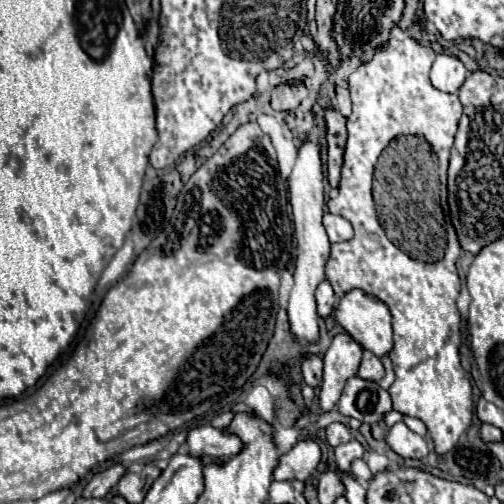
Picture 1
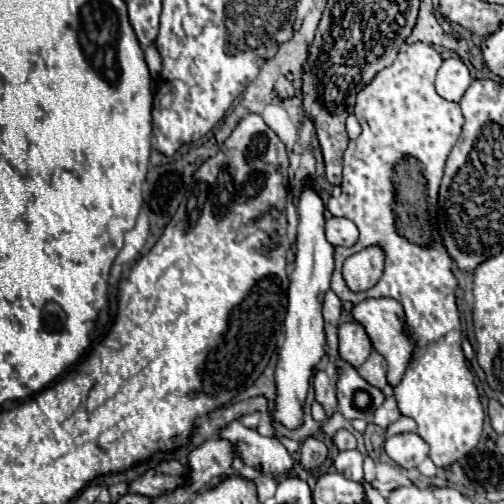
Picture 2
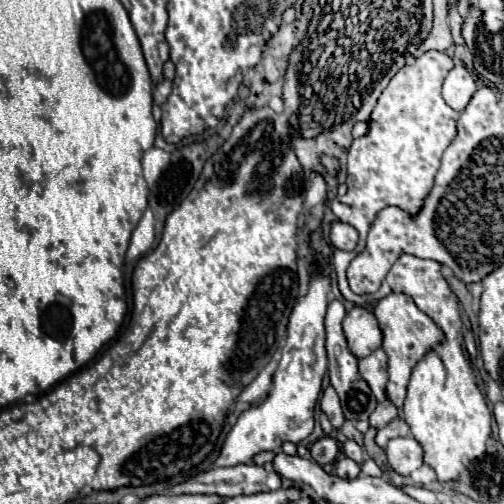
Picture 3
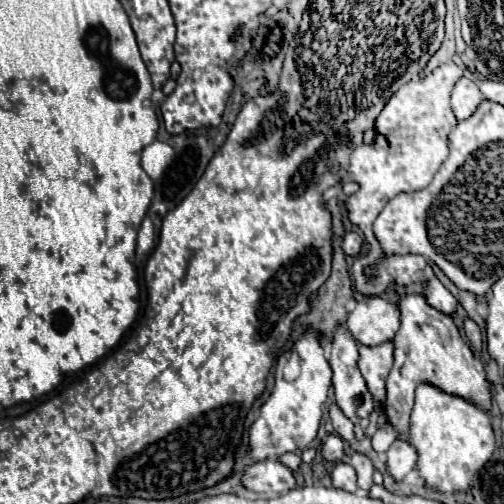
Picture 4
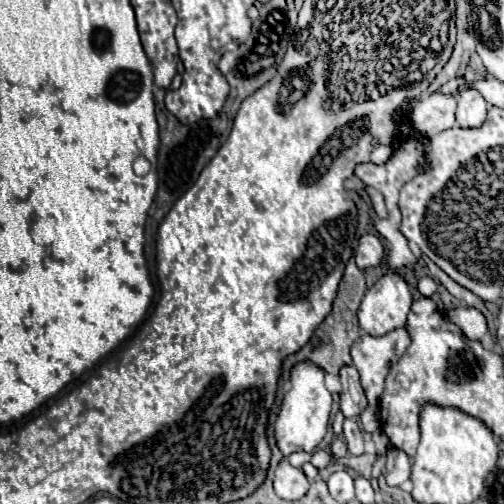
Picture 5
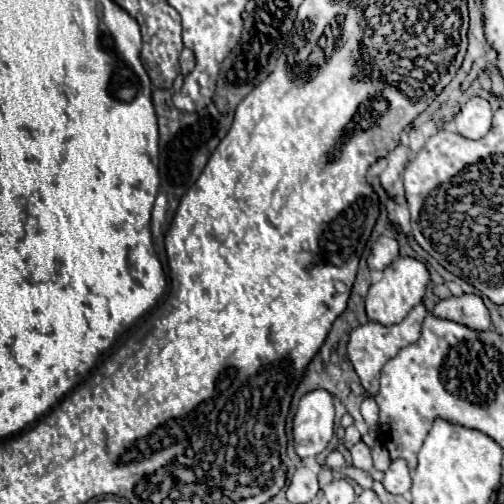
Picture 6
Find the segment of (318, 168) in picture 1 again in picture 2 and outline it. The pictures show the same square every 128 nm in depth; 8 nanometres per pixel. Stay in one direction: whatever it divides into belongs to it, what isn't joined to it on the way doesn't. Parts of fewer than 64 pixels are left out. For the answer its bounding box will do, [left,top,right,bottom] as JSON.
[272,190,334,430]

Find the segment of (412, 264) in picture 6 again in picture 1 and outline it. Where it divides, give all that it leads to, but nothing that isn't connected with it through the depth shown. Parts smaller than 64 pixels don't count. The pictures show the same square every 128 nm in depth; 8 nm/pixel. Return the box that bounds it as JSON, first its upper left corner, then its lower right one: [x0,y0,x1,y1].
[318,332,362,412]

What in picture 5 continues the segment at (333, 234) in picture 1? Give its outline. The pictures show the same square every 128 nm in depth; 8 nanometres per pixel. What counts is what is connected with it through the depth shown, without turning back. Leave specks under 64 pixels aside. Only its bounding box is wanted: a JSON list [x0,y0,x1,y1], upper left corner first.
[354,234,386,270]

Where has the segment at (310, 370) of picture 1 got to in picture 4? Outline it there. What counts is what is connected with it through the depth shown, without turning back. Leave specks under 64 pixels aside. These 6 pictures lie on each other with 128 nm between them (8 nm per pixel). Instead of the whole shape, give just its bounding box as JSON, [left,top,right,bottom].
[330,404,356,442]

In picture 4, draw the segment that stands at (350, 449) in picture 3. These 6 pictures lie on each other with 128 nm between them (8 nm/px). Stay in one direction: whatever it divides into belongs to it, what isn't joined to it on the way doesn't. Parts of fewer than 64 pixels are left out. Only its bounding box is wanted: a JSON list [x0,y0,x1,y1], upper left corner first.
[350,454,374,492]

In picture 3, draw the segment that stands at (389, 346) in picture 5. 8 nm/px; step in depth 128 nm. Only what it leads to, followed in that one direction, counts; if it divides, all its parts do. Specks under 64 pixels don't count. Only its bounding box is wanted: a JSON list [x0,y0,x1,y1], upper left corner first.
[358,348,388,402]

